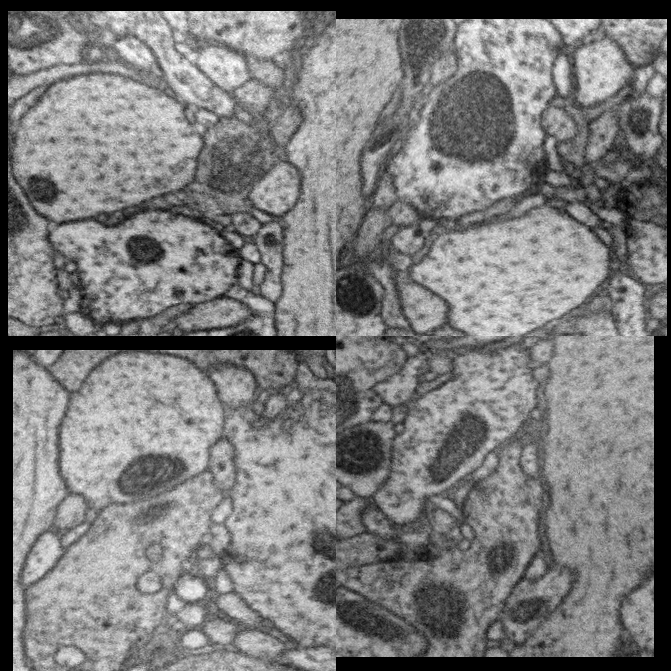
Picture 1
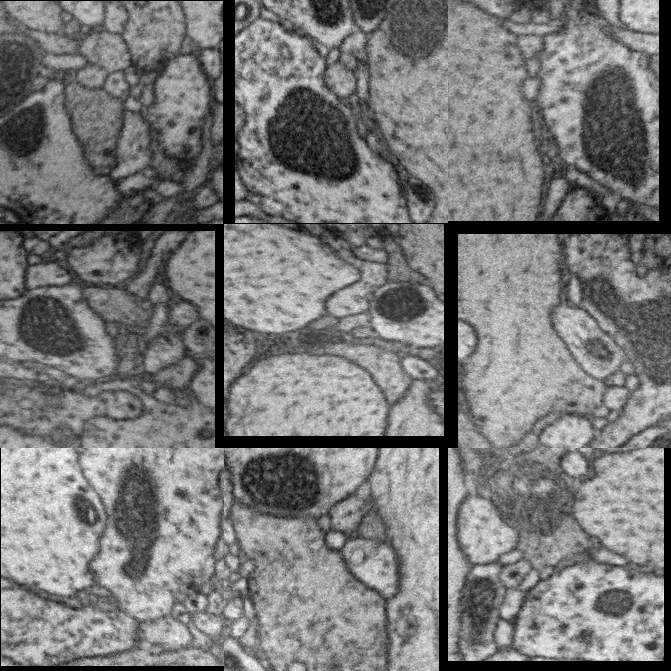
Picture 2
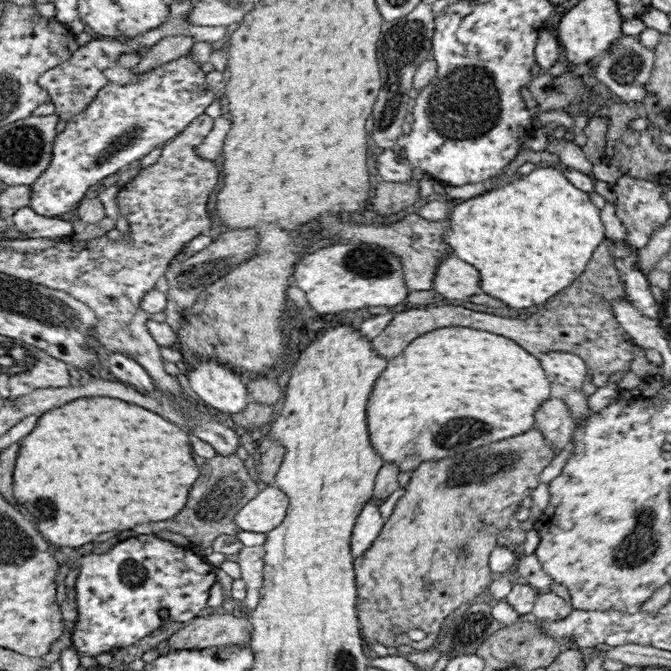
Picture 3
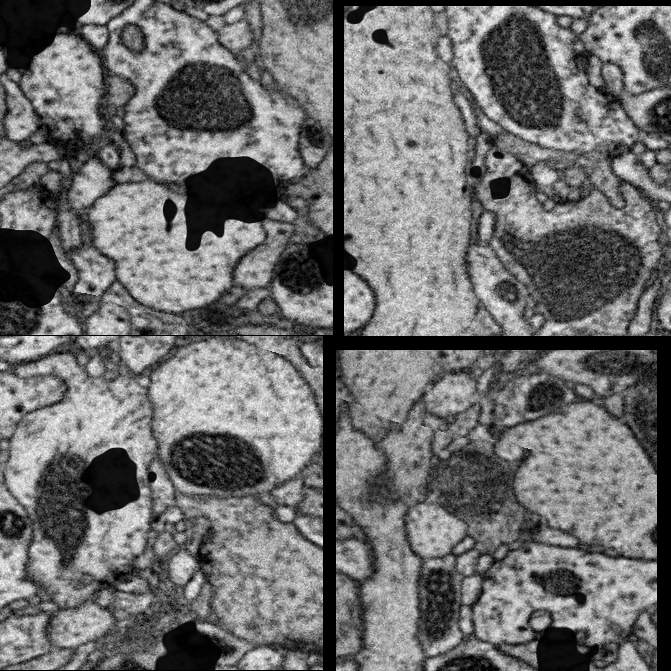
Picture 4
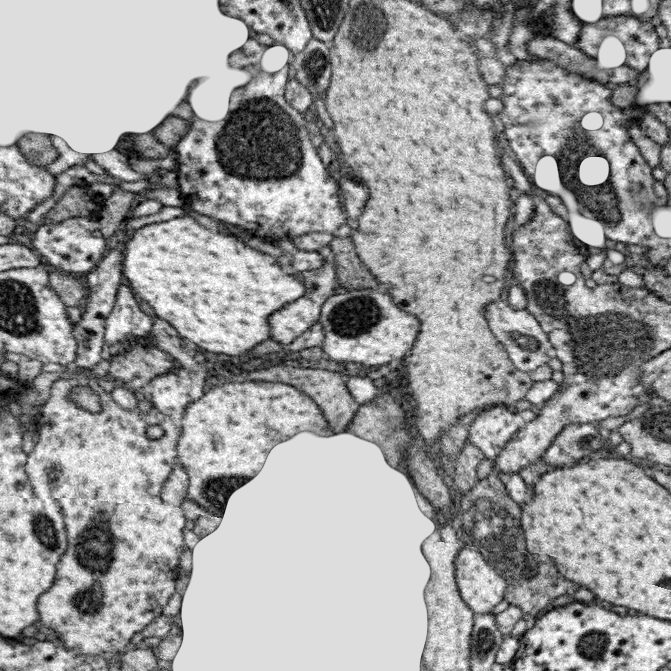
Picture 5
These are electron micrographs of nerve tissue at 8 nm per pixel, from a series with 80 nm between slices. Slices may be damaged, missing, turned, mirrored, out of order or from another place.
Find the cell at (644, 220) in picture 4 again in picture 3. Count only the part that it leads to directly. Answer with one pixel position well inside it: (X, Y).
(105, 275)

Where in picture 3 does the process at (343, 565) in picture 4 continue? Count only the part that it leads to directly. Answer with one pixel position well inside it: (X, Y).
(368, 525)

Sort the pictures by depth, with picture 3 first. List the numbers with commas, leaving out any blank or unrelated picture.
3, 1, 5, 2, 4

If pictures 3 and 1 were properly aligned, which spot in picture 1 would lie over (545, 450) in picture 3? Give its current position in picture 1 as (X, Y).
(220, 485)

